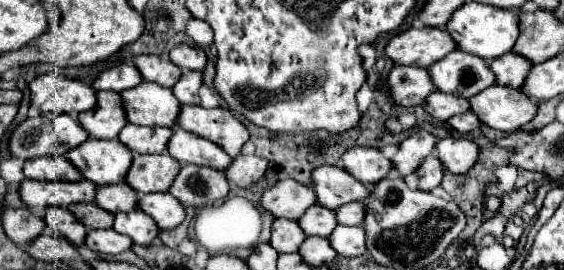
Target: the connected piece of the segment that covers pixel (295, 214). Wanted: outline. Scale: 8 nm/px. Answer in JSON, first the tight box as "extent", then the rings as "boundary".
{"extent":[260,178,316,220],"boundary":[[[282,178],[276,186],[268,188],[262,194],[260,202],[276,218],[290,218],[290,220],[302,218],[306,208],[316,204],[314,188],[292,178]]]}

